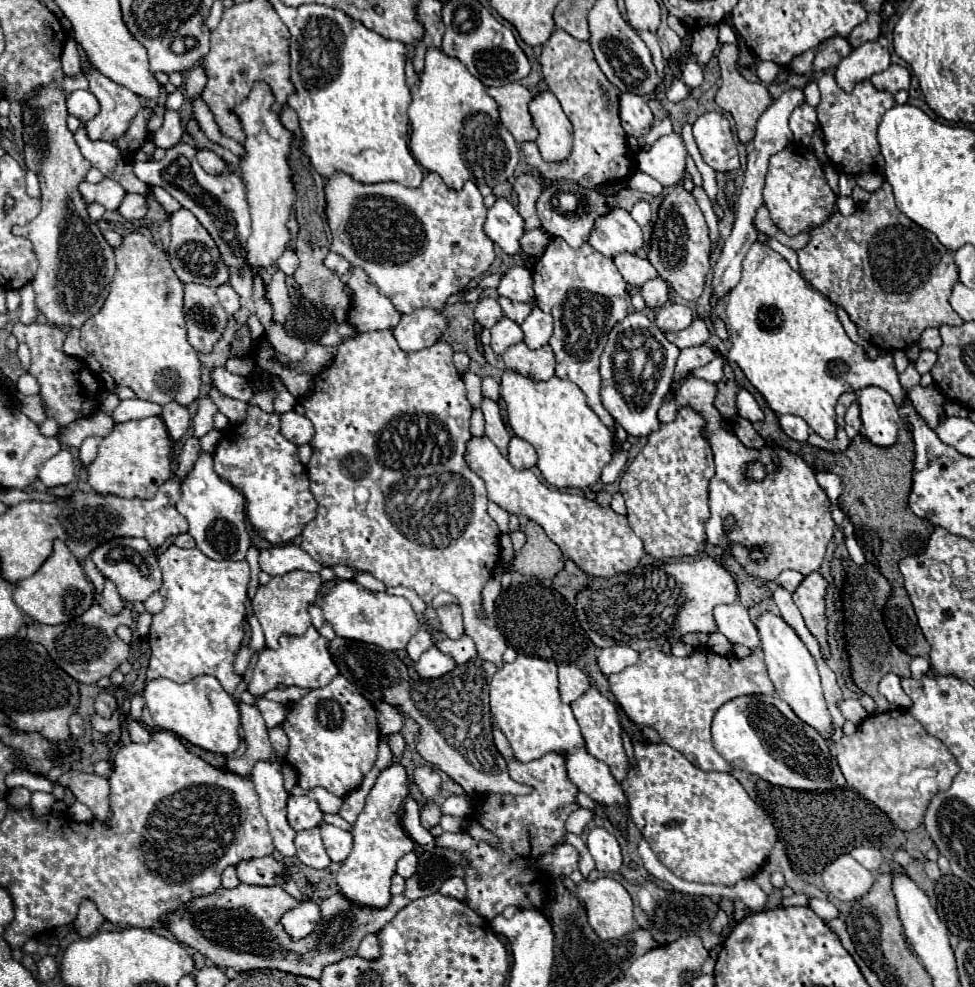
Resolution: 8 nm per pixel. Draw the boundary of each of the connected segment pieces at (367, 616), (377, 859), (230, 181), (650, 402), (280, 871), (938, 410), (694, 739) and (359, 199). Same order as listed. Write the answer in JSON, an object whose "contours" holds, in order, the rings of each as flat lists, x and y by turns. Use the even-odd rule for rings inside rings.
{"contours":[[[356,581,336,583,334,589,324,597,322,611,324,611,324,619,334,627,338,637,372,643,386,651,406,649,410,637,420,629,420,621,416,619,408,599,368,591]],[[390,763,378,773,376,783,366,797,366,805,352,825,354,849,342,863,336,881,340,893,358,907,384,909,390,903,390,879,396,873,396,863,402,855,414,849,414,841,402,827,402,803,409,796,409,790,410,779,406,769,398,763]],[[178,143,166,149,162,161,134,163,134,175,148,185,158,185,166,189,184,209,192,211,202,227,216,241,222,259,230,267,230,287,244,299,252,297,254,277,246,265,246,237,250,235,250,213,244,195,244,185,238,175,208,175,196,161,196,149]],[[630,313,624,321,614,325,614,329,610,331,608,345,600,359,602,405,616,419,616,423,624,427,628,435,646,437,660,429,658,409,670,391,678,355,680,355,680,349,674,343,670,343,666,335,644,313],[646,343,650,343,650,355,648,355,648,361,644,361,646,369,642,369,640,381,634,381,634,377,630,375,632,355,636,349,646,351]],[[268,855,268,857,260,857,260,859,240,861,236,865,236,871,238,871,238,879,246,885,262,885,262,887,280,885,282,887,286,865,282,861,278,861,276,857]],[[916,385,908,391,908,397,910,397,914,409,918,411,918,415,928,423,928,427,936,429,944,415,944,401,946,401,942,397,940,389,936,385,930,385,930,387]],[[698,647,688,657,674,657,662,649,646,649,636,665,610,675,608,683,620,707,636,725,656,729,660,739,680,751,692,765,724,773,730,773,732,767,712,745,710,723,714,713,726,701,740,695,774,695,774,685,760,655,752,653,738,659,734,655,718,655,708,647]],[[336,171,336,173,332,173,330,177,326,177,324,195,326,195,326,219,328,219,328,225,330,225,330,231,332,231,330,251,332,251,332,253,338,253,340,257,344,257,352,267,362,269,362,271,368,275,368,279,378,287,378,291,392,301,392,305,396,307,398,313,412,313,412,311,422,309,422,307,442,311,442,309,444,309,444,301,446,301,452,293,462,291,472,279,484,275,484,273,488,271,488,267,492,265,494,257,496,257,496,255,494,255,494,243,492,243,492,239,488,239,488,235,484,233,486,207,484,207,484,203,482,203,482,195,480,195,478,187,476,187,472,181,466,181,460,191,454,191,454,189,448,189,448,187,446,187,446,183,442,181,442,177,440,177,438,173,432,173,432,171,430,171,430,173,424,175,420,187,410,189,410,187,404,187,404,185,400,185,400,183,372,183,372,185,366,185,366,183,360,183,360,181,352,179,352,175,348,175,348,173]]]}

